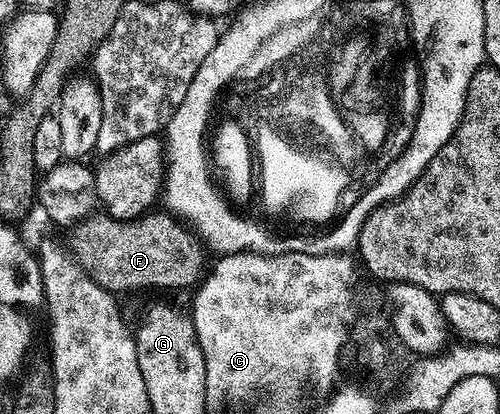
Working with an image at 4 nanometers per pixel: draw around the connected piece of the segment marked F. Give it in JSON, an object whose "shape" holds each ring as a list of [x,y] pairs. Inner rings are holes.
{"shape":[[[91,213],[73,224],[69,254],[106,291],[121,293],[138,291],[141,287],[193,288],[204,275],[203,244],[175,216],[154,214],[147,213],[136,219],[114,219],[105,213]]]}

